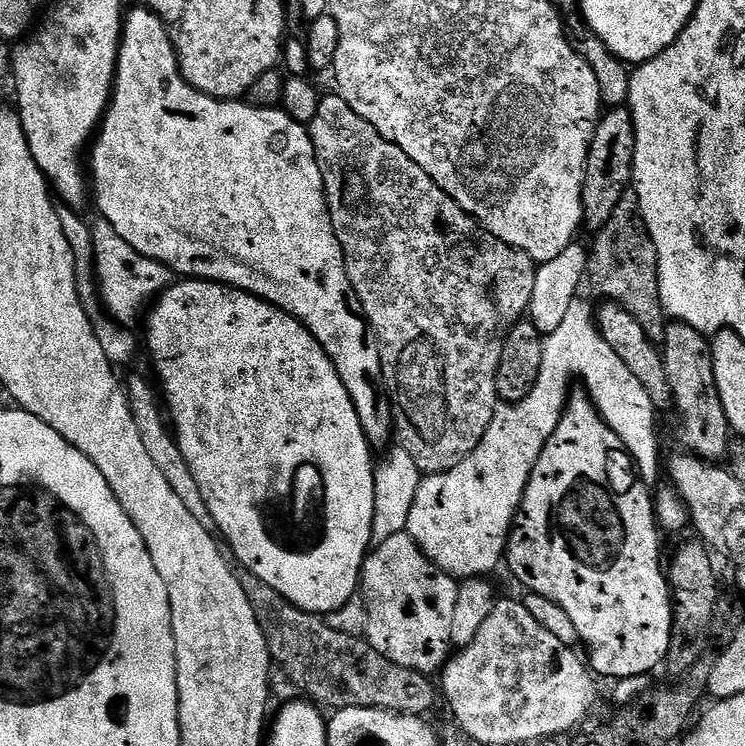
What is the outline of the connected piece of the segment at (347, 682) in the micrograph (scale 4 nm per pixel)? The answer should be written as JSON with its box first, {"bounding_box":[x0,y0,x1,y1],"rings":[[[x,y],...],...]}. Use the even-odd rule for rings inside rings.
{"bounding_box":[235,567,438,716],"rings":[[[237,567],[235,574],[242,590],[246,590],[246,598],[250,598],[250,606],[273,661],[288,671],[289,678],[305,692],[301,693],[311,703],[328,710],[388,709],[408,716],[424,716],[435,706],[438,688],[431,675],[396,665],[359,635],[347,636],[331,628],[323,615],[304,612],[289,604],[282,594],[266,586],[262,578],[250,574],[245,568]]]}

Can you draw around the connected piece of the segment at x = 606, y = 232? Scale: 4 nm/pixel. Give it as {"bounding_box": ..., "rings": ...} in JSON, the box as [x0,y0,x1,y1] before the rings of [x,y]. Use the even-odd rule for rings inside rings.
{"bounding_box":[587,191,666,342],"rings":[[[635,191],[622,194],[618,206],[614,206],[614,214],[610,214],[610,222],[595,233],[596,240],[590,244],[587,279],[604,295],[605,301],[622,306],[646,330],[652,340],[660,342],[664,338],[666,317],[660,306],[660,283],[658,282],[658,254],[654,242],[644,225],[640,213],[640,203]]]}

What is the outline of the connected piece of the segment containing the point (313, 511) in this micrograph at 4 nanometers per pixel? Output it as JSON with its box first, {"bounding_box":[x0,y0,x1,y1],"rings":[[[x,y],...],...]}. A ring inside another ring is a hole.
{"bounding_box":[260,460,328,556],"rings":[[[296,460],[292,480],[288,480],[288,492],[280,492],[280,496],[264,496],[264,500],[260,500],[264,511],[264,532],[268,532],[268,540],[272,540],[276,548],[284,548],[284,552],[292,552],[292,556],[312,556],[312,552],[328,540],[328,508],[324,508],[324,504],[320,504],[320,508],[312,504],[312,500],[324,500],[324,496],[316,496],[316,492],[324,492],[324,488],[320,488],[324,480],[328,480],[328,476],[324,476],[324,468],[320,468],[316,460]],[[288,504],[300,508],[296,520],[292,520]]]}

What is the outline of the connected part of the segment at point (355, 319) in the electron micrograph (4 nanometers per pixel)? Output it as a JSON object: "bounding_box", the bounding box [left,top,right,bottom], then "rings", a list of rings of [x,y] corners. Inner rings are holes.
{"bounding_box":[90,6,394,449],"rings":[[[137,6],[132,13],[122,20],[122,35],[120,37],[120,53],[116,59],[116,83],[112,86],[112,99],[108,101],[108,111],[104,113],[99,129],[90,148],[90,188],[94,193],[94,204],[100,207],[99,215],[138,254],[146,258],[154,258],[162,262],[177,277],[195,278],[197,280],[214,280],[217,284],[229,284],[231,288],[240,288],[260,300],[270,302],[276,308],[281,308],[286,314],[293,316],[299,324],[306,326],[310,334],[326,350],[326,354],[334,362],[338,370],[338,378],[342,378],[342,386],[346,386],[346,394],[354,402],[354,410],[358,410],[358,422],[362,422],[362,430],[366,434],[369,445],[373,449],[387,449],[394,440],[394,421],[392,418],[392,403],[384,388],[384,375],[380,361],[380,347],[375,334],[368,327],[363,312],[360,310],[358,298],[352,294],[350,278],[346,274],[342,246],[338,242],[336,232],[332,228],[332,216],[328,212],[328,202],[324,199],[324,183],[320,167],[316,161],[316,151],[307,127],[295,121],[283,107],[256,108],[247,102],[236,100],[215,100],[213,96],[194,90],[180,76],[180,63],[176,61],[176,45],[173,37],[168,36],[169,25],[161,20],[149,8]]]}

